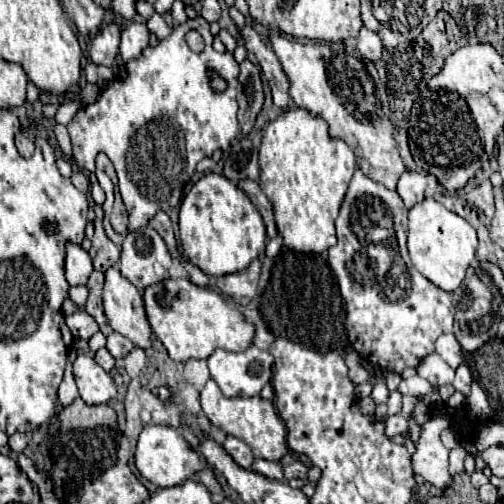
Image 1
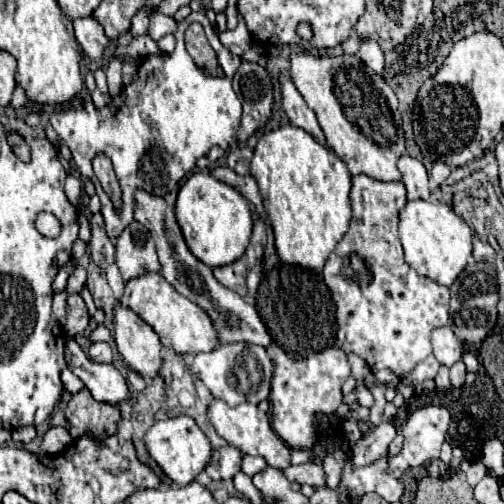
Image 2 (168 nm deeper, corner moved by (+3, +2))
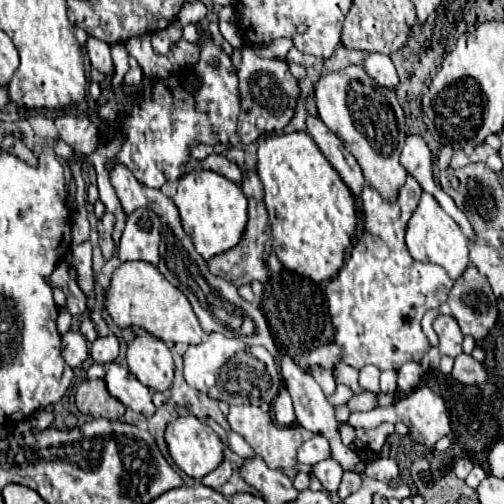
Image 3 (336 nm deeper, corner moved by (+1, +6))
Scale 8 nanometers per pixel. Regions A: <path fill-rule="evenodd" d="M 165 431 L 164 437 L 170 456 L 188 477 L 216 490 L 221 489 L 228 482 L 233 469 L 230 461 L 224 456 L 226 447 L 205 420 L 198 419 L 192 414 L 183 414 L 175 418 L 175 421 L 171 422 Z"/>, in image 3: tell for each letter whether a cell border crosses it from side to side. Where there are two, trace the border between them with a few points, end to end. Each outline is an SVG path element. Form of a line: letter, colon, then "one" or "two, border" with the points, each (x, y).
A: two, border (226, 459), (208, 472), (200, 481)

